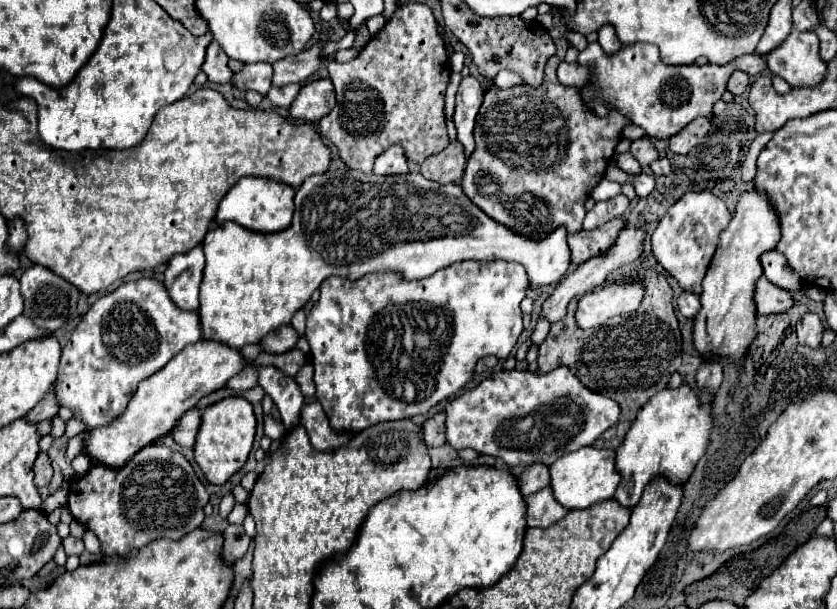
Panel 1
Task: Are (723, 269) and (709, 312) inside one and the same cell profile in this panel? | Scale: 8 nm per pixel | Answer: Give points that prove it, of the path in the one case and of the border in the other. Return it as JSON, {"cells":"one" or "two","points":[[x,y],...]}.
{"cells":"one","points":[[712,313]]}

